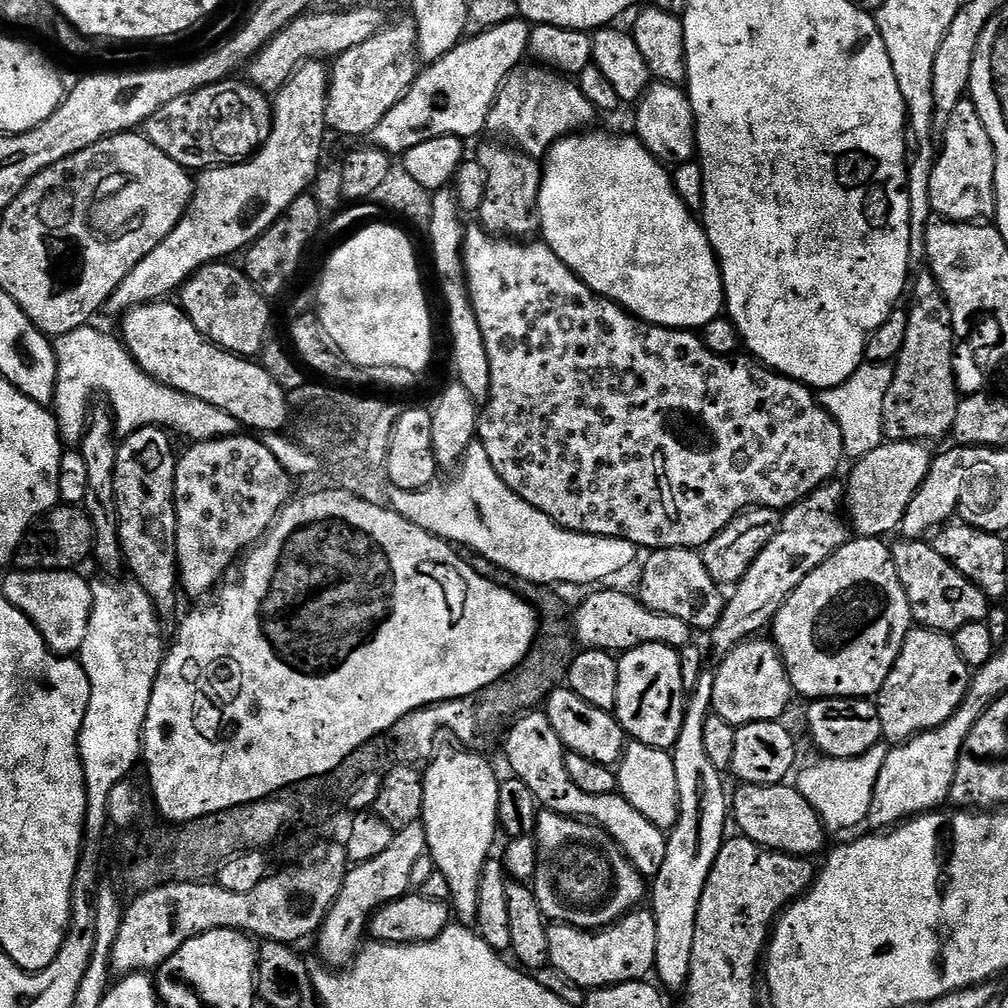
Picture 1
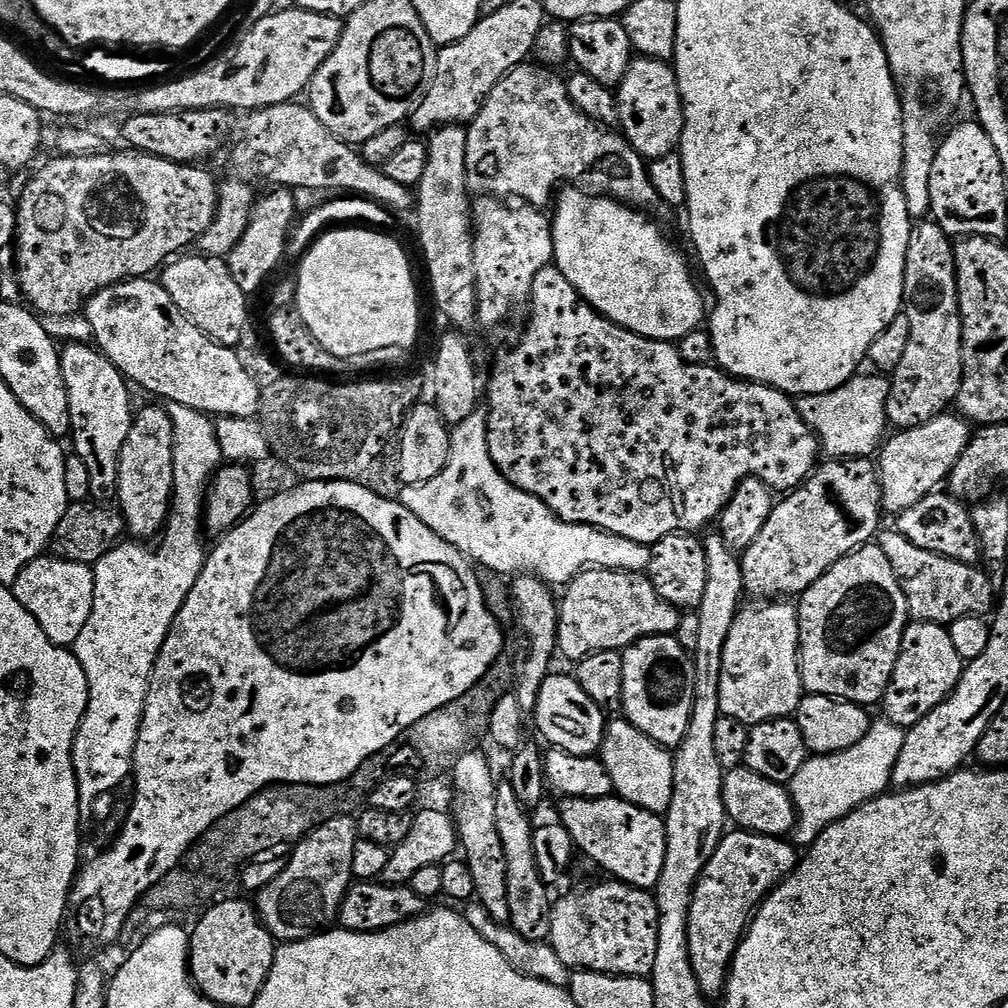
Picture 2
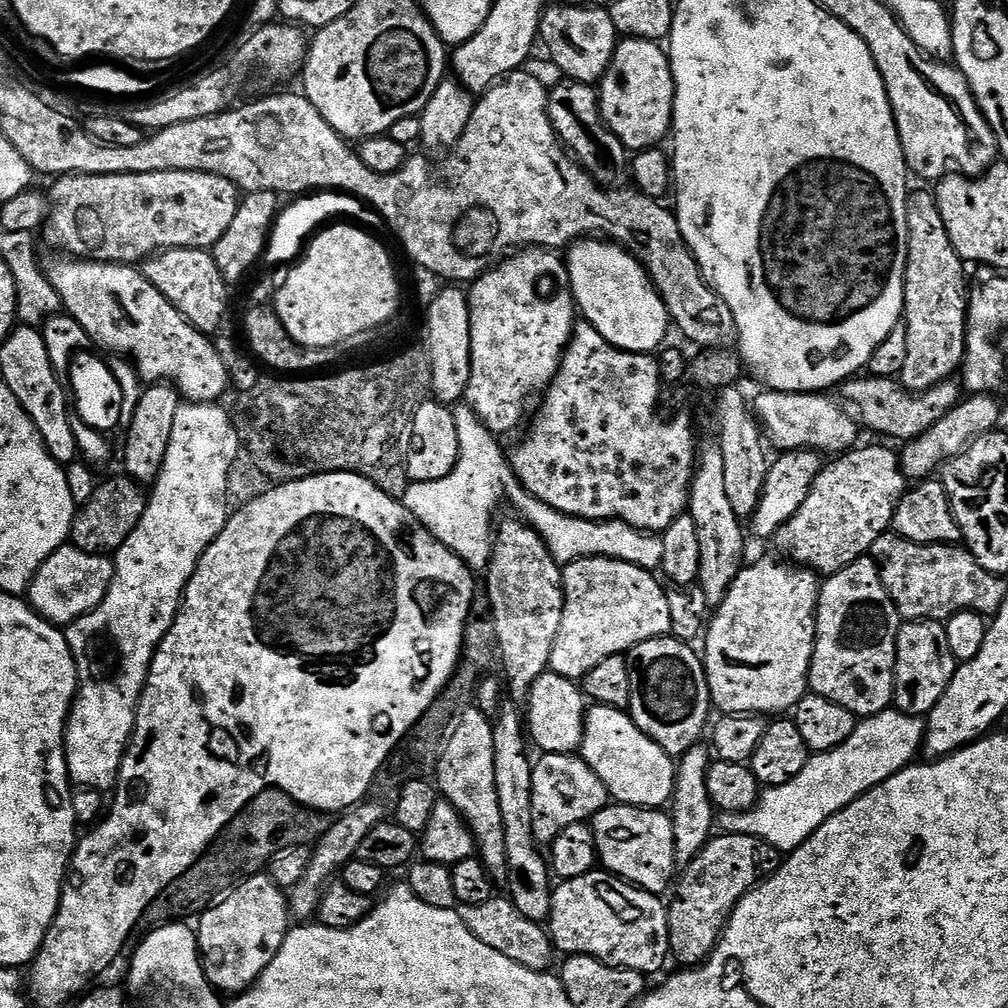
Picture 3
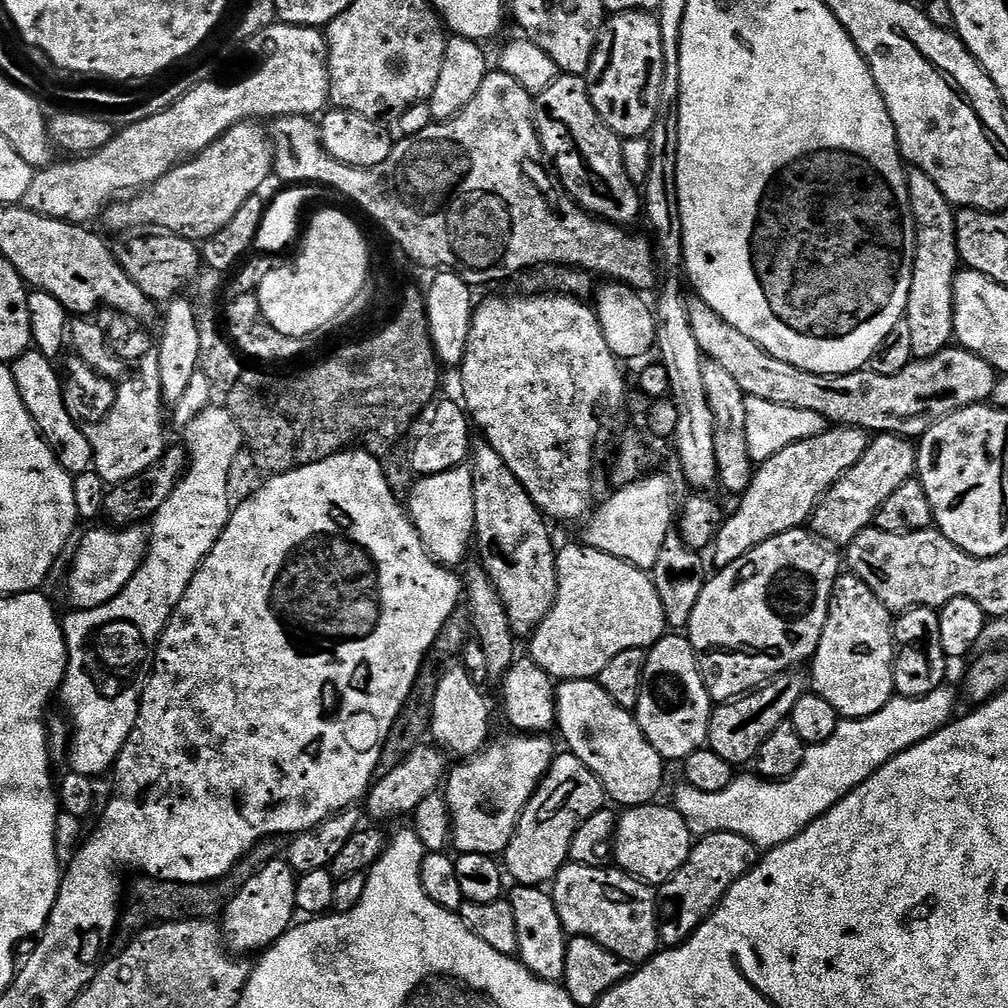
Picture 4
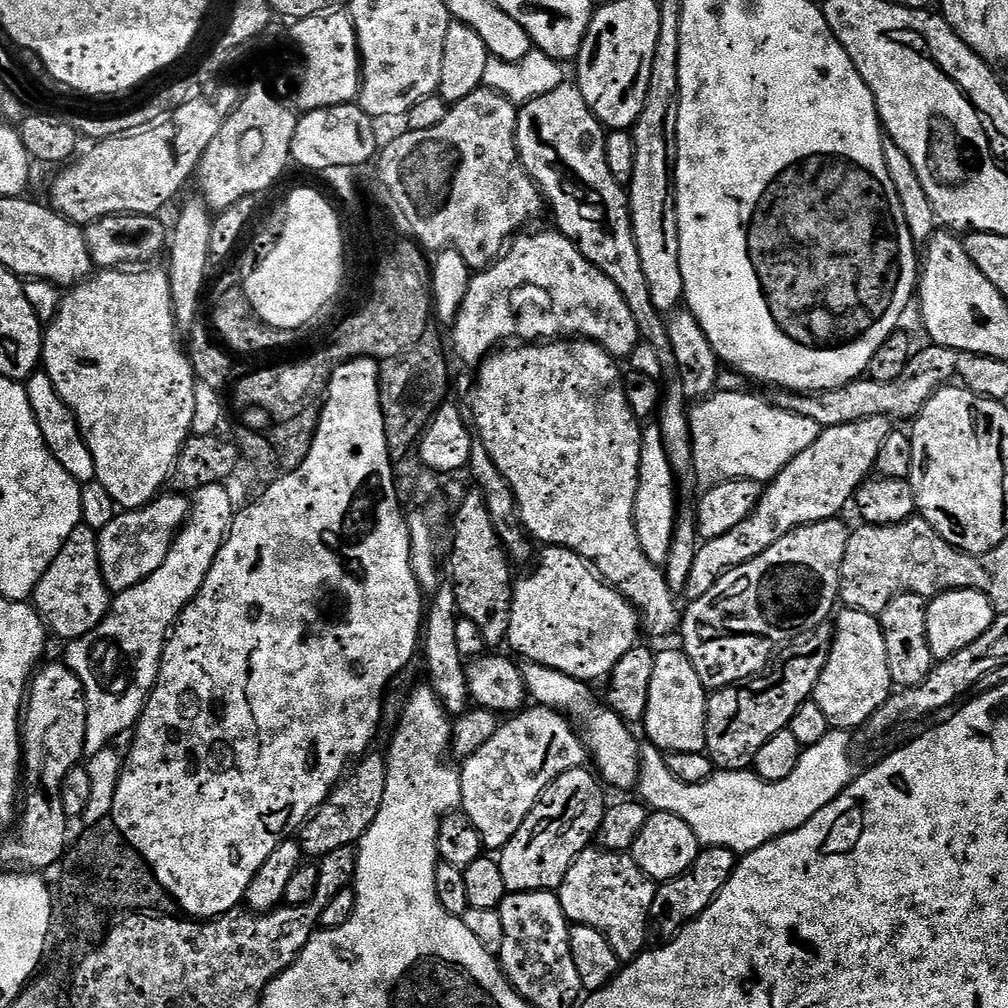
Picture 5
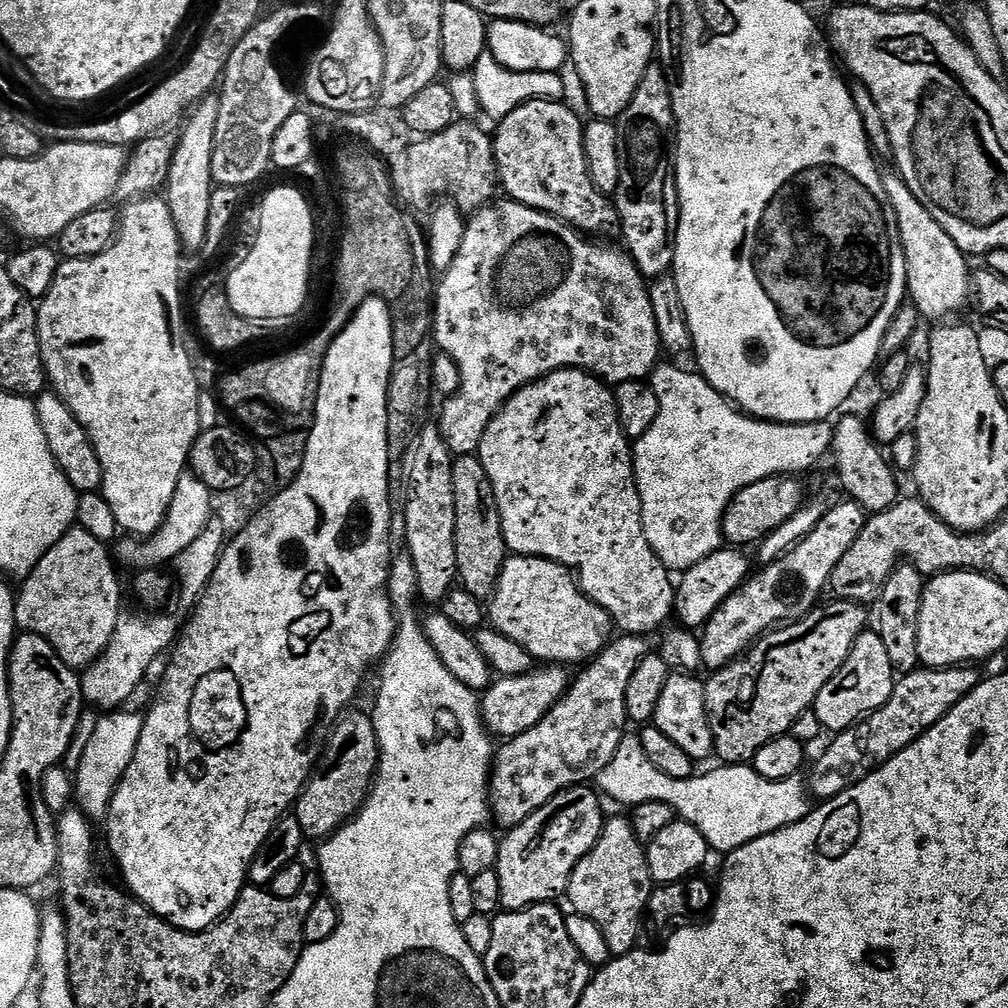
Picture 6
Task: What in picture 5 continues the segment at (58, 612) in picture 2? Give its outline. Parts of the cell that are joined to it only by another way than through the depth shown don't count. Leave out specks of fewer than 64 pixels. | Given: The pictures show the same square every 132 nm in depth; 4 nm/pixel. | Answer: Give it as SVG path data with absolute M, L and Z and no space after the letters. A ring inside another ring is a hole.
M161 494L144 508L121 511L110 522L110 526L99 532L98 558L109 593L125 592L130 586L154 574L154 570L158 570L158 566L166 562L170 546L176 541L176 535L188 518L189 507L187 495Z

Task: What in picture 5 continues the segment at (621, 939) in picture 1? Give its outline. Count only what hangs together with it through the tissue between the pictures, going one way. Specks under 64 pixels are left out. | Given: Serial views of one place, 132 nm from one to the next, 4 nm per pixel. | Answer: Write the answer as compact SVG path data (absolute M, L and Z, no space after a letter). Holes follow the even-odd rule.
M589 846L569 866L566 878L560 883L558 895L568 921L576 926L585 924L598 930L610 942L621 962L631 962L645 951L649 943L648 928L650 932L652 903L657 887L657 881L650 880L632 861L631 855Z

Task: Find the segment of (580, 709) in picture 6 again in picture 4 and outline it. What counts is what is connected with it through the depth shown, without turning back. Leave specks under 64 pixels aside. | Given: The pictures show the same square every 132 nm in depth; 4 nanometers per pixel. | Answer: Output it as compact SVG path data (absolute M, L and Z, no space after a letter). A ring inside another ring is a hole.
M511 734L505 740L493 739L483 752L461 761L451 769L442 788L444 801L448 803L452 819L452 844L457 853L480 854L499 857L508 848L510 838L518 826L524 807L536 792L544 775L550 770L552 760L558 755L558 747L548 734Z

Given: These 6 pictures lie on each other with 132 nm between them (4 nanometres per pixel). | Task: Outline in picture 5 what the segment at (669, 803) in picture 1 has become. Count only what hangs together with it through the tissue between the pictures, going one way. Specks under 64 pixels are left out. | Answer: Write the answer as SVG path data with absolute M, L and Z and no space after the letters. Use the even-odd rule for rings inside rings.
M525 663L522 668L524 681L528 687L528 695L537 705L553 708L555 712L563 712L578 729L581 740L586 745L587 755L596 763L595 771L599 779L609 789L635 789L640 782L640 749L641 741L636 741L633 729L614 714L607 703L596 701L589 685L583 680L575 680L553 668L541 664Z

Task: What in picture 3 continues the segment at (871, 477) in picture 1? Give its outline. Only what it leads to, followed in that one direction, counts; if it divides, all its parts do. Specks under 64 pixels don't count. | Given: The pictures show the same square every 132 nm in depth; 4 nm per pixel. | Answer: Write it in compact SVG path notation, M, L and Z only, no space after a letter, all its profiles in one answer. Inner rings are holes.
M972 394L967 398L961 399L960 403L946 414L930 430L926 430L915 440L907 441L903 445L904 452L899 453L900 469L904 471L905 477L909 481L919 482L929 479L932 472L941 467L944 461L951 456L957 456L962 449L968 447L977 436L985 436L986 433L993 431L1000 420L1000 404L996 401L997 397L992 394Z

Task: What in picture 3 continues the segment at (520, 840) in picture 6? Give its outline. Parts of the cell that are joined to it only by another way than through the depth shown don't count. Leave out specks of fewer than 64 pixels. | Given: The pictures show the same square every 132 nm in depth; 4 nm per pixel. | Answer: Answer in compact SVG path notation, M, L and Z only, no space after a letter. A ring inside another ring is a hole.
M550 752L539 757L532 765L532 809L536 843L551 845L554 837L571 824L591 821L598 810L608 807L610 797L602 778L590 770L583 758L567 752Z

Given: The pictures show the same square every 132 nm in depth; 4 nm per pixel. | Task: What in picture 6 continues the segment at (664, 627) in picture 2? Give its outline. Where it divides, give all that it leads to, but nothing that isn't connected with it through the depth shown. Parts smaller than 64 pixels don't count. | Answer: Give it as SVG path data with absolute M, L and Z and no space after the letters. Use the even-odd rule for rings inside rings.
M509 555L502 566L502 574L496 583L496 591L490 597L486 616L491 627L496 628L506 638L518 642L536 662L547 662L552 666L583 665L607 648L614 625L606 610L598 606L580 589L576 577L558 562L541 556Z

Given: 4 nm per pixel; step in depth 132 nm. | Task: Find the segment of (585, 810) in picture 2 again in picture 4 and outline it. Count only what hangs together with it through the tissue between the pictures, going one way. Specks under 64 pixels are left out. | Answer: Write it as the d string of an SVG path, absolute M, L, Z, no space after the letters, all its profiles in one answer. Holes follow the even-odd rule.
M660 803L639 804L636 808L621 811L616 821L615 863L620 871L627 872L629 876L634 876L637 880L643 880L649 886L659 886L669 880L684 865L694 843L688 823L682 818L678 809L669 805L667 808Z

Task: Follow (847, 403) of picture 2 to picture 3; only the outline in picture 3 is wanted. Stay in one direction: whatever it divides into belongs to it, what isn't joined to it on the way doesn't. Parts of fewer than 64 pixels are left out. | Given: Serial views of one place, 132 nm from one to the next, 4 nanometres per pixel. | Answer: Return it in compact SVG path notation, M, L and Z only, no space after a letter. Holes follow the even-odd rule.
M760 390L756 400L754 396L754 412L766 433L767 439L776 447L776 450L791 450L794 448L810 448L821 454L843 454L857 447L856 428L858 421L843 403L831 400L831 395L814 392L773 392Z

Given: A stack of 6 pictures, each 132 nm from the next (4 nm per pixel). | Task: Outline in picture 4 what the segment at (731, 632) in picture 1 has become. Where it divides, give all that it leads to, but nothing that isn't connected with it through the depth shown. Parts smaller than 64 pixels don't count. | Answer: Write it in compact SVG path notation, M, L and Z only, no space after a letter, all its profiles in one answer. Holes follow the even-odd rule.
M877 435L869 443L866 454L862 454L862 458L858 458L858 462L854 462L854 466L850 466L850 470L846 470L846 474L842 474L836 485L821 498L816 511L812 513L811 531L829 545L847 546L851 540L858 538L858 534L862 534L862 530L873 527L882 502L886 502L886 498L890 498L890 494L898 490L898 486L916 476L916 449L917 445L909 437Z

